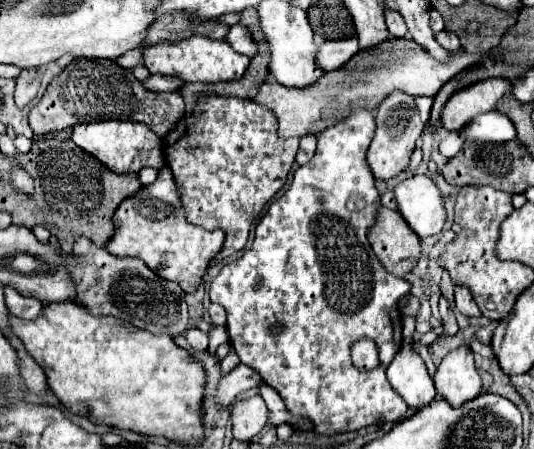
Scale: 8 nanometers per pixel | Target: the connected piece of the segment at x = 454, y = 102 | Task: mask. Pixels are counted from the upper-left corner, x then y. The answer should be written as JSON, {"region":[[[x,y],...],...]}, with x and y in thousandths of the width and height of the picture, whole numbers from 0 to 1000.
{"region":[[[904,178],[901,187],[886,187],[886,196],[848,209],[841,232],[833,232],[826,276],[841,294],[867,290],[893,254],[927,245],[938,218],[957,214],[957,196],[957,178]]]}

